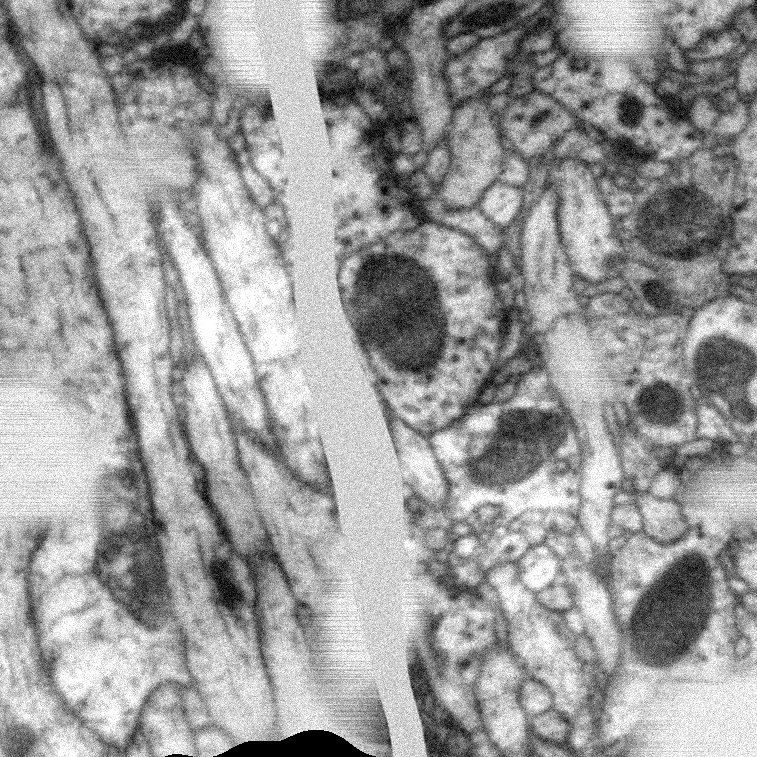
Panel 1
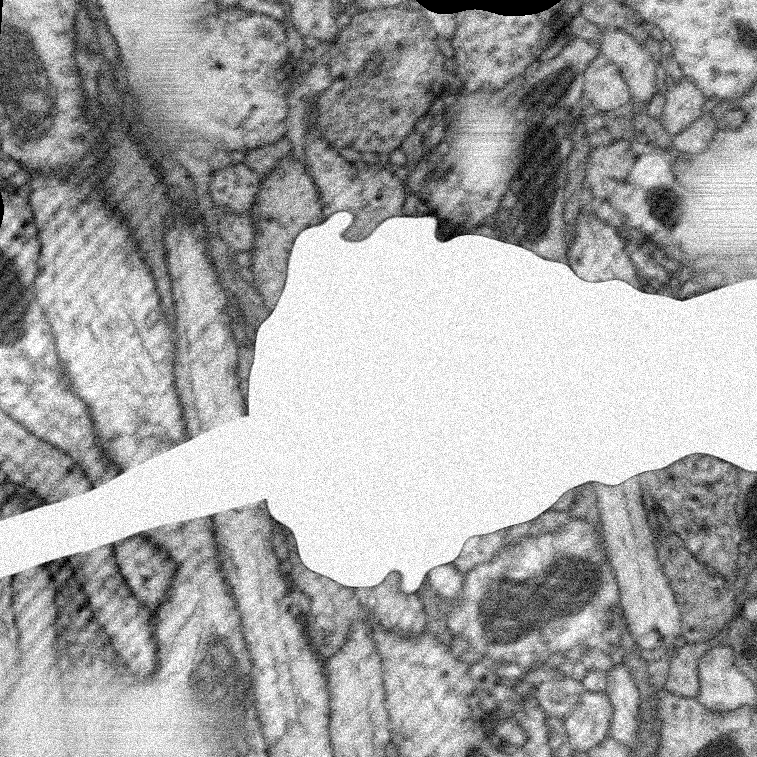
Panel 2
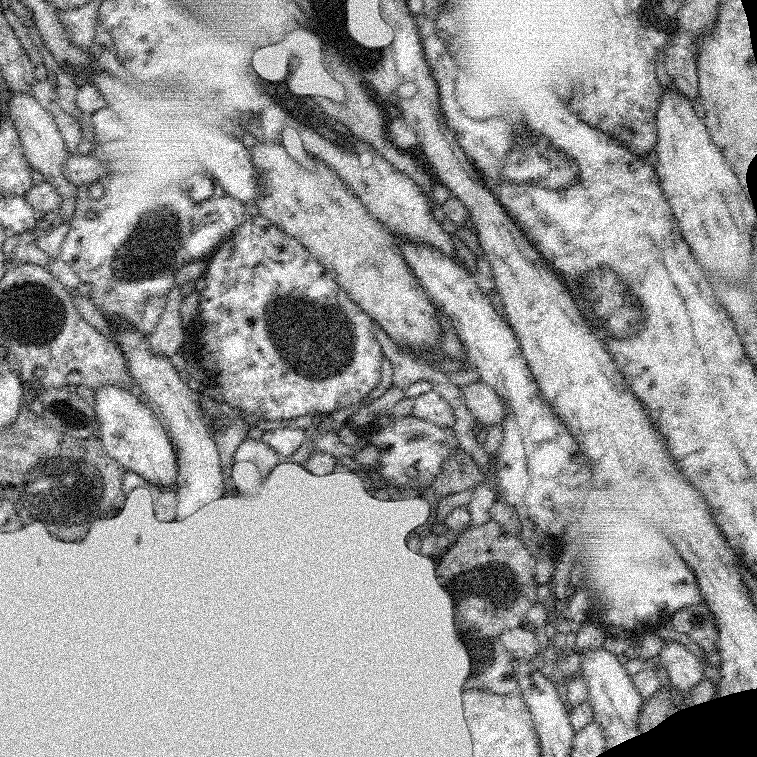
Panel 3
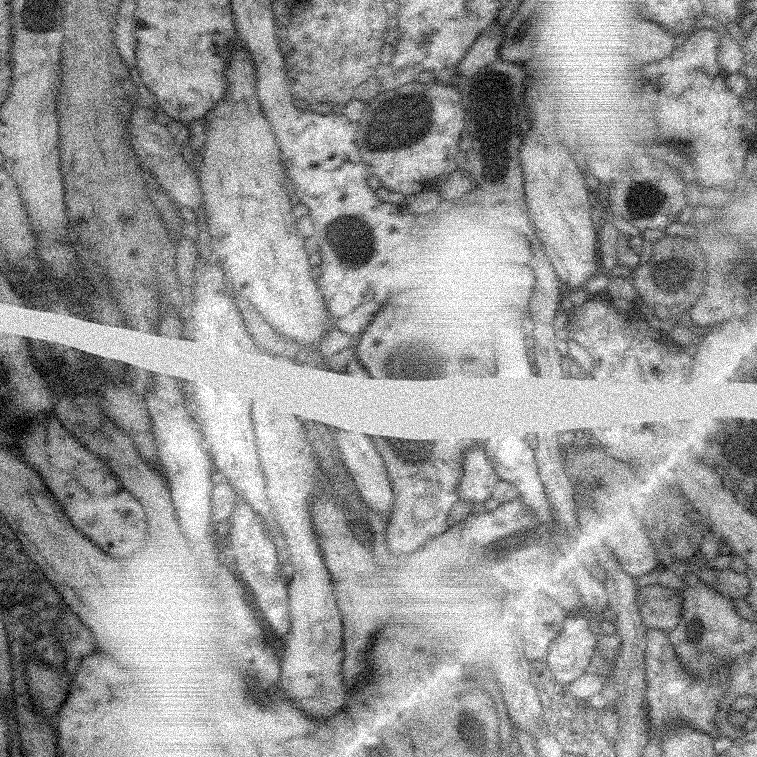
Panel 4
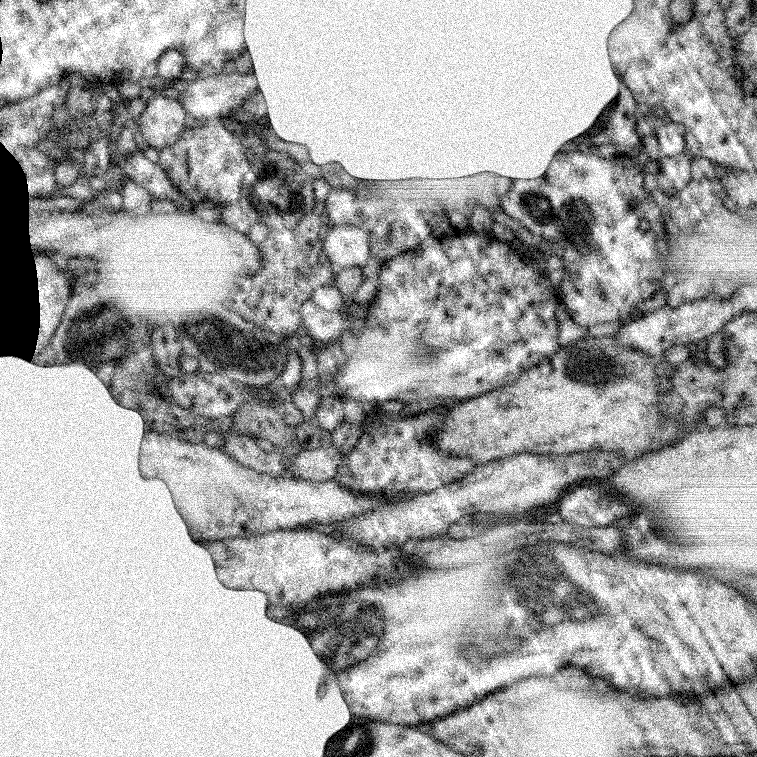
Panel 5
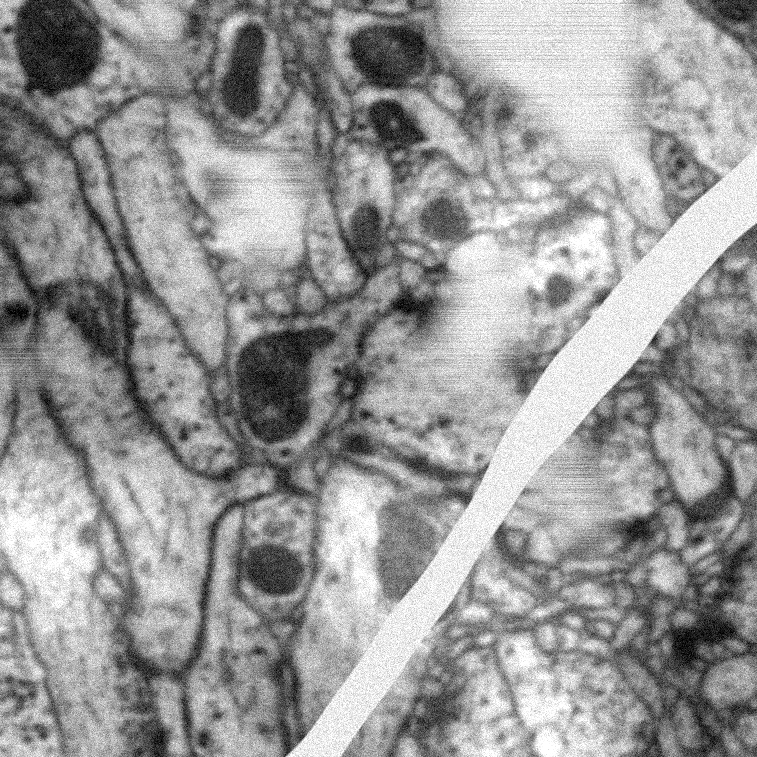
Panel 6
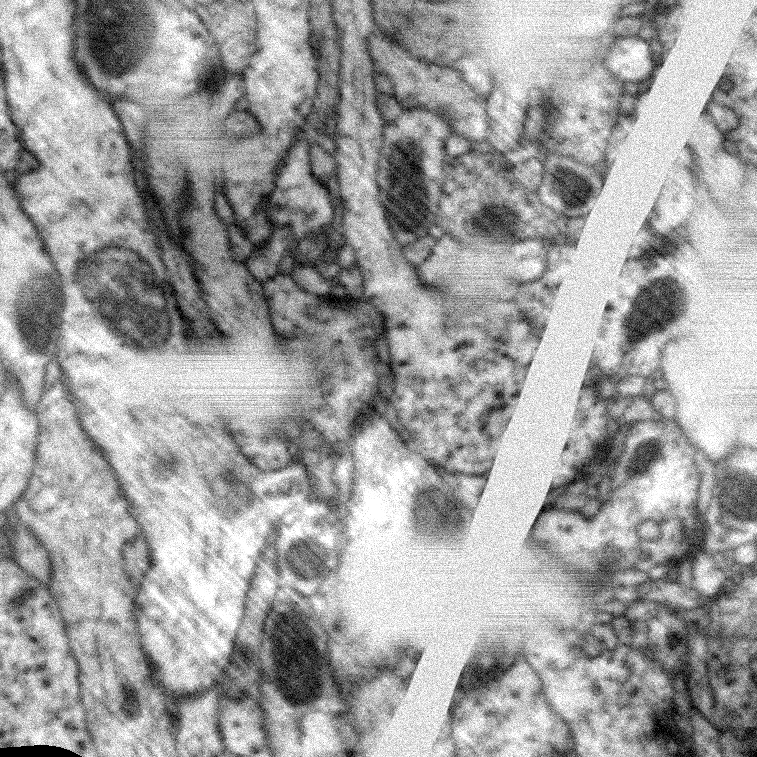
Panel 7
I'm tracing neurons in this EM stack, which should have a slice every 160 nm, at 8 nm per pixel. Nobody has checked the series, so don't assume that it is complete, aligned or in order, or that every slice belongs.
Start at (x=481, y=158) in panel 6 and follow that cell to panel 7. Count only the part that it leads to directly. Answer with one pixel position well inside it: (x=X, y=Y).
(x=415, y=83)

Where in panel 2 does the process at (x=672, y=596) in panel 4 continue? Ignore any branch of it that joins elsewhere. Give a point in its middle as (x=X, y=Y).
(x=682, y=680)

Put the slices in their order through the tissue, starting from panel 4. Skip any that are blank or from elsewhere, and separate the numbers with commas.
4, 2, 1, 3, 5, 7, 6

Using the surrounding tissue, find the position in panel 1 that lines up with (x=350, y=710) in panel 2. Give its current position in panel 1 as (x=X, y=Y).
(x=256, y=580)

